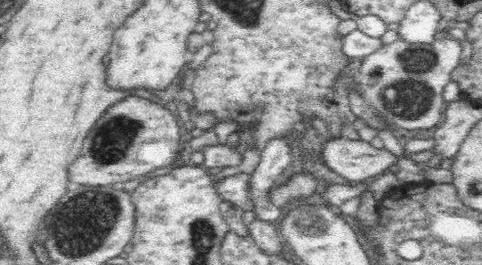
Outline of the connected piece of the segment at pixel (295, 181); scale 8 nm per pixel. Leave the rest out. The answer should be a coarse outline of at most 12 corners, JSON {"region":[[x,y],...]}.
{"region":[[307,172],[293,174],[275,186],[270,200],[279,208],[313,196],[317,180]]}

